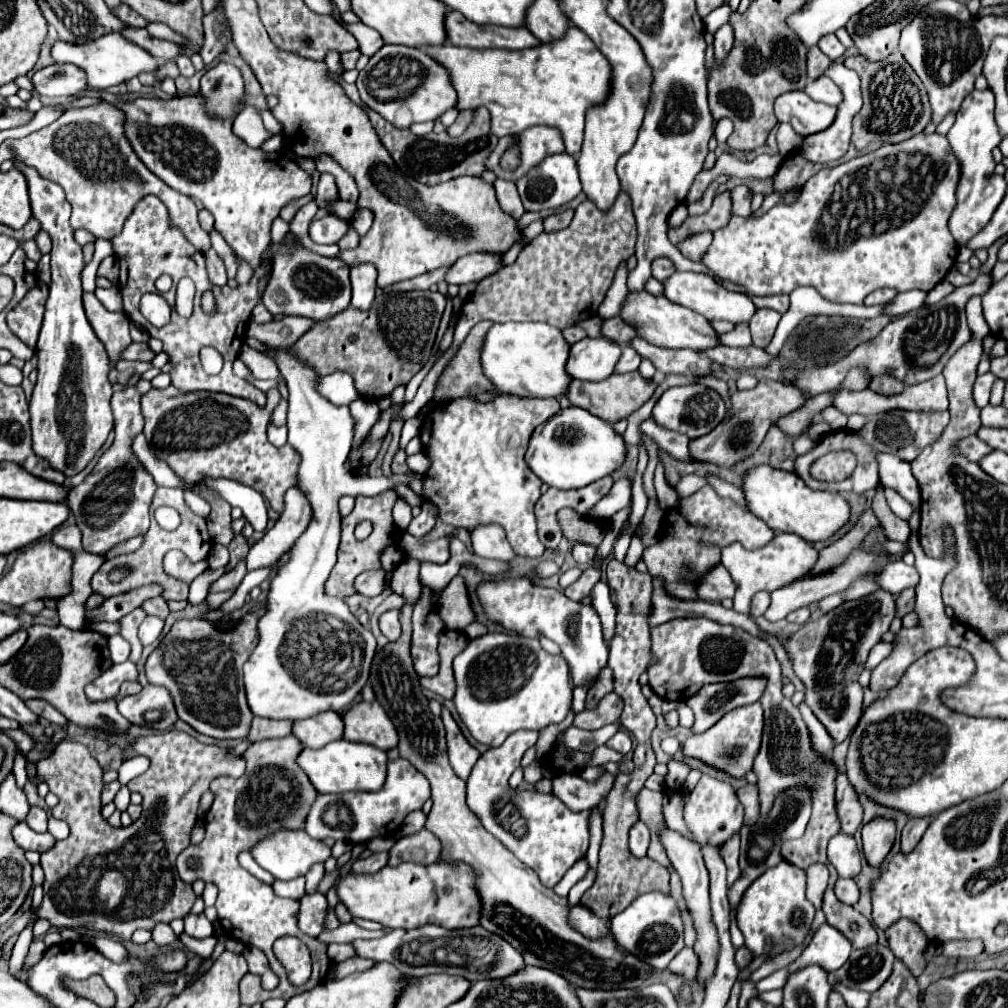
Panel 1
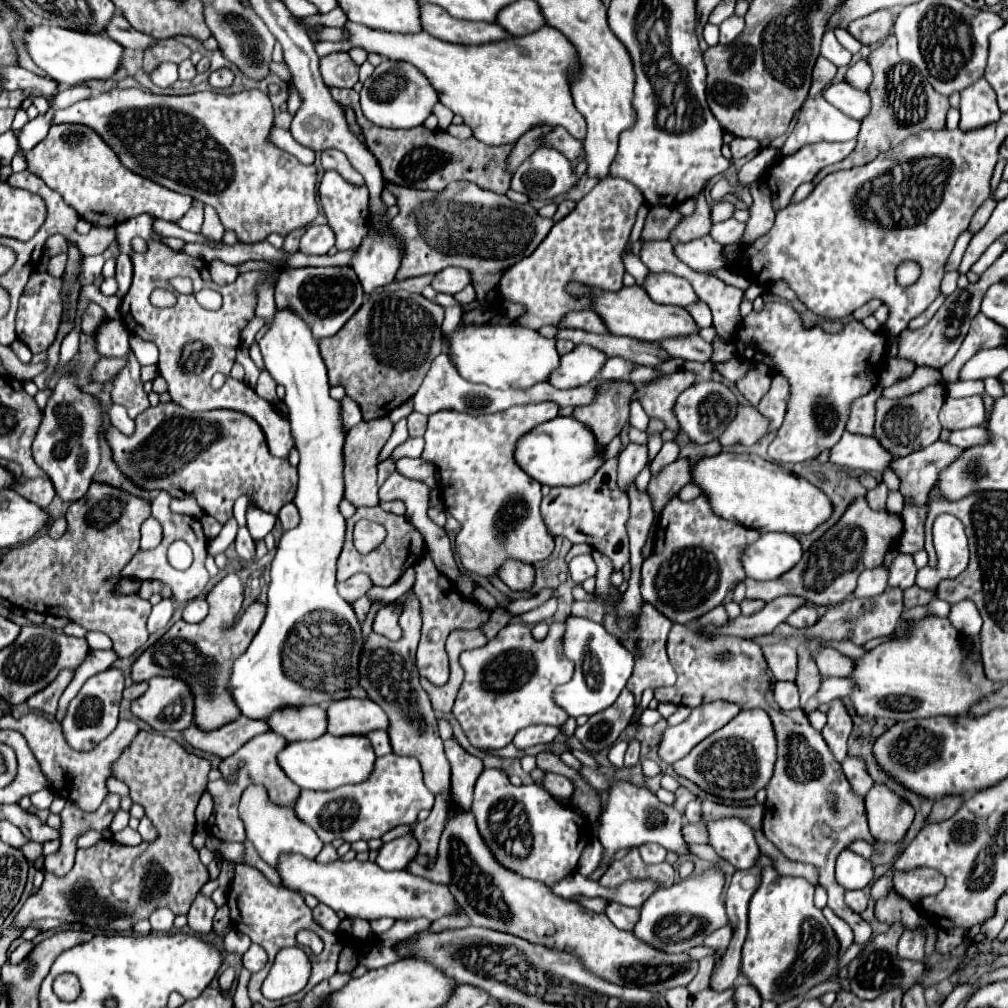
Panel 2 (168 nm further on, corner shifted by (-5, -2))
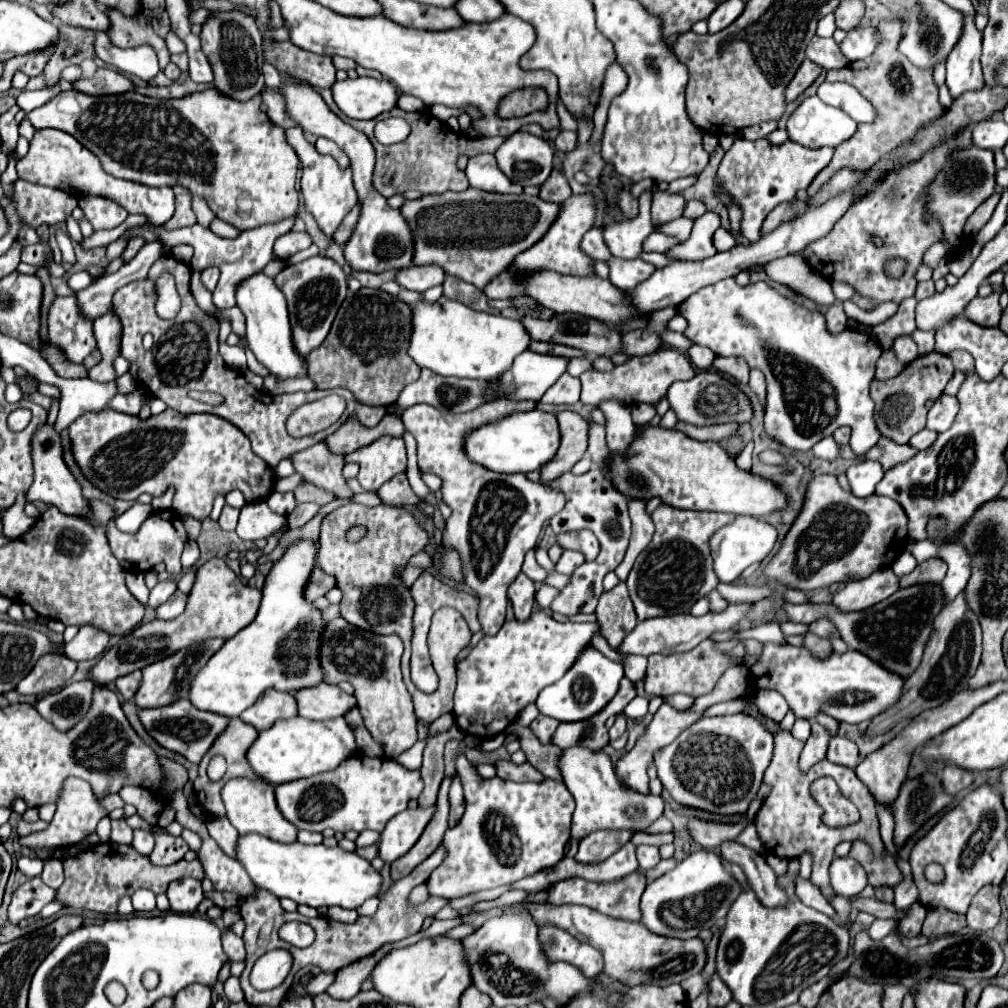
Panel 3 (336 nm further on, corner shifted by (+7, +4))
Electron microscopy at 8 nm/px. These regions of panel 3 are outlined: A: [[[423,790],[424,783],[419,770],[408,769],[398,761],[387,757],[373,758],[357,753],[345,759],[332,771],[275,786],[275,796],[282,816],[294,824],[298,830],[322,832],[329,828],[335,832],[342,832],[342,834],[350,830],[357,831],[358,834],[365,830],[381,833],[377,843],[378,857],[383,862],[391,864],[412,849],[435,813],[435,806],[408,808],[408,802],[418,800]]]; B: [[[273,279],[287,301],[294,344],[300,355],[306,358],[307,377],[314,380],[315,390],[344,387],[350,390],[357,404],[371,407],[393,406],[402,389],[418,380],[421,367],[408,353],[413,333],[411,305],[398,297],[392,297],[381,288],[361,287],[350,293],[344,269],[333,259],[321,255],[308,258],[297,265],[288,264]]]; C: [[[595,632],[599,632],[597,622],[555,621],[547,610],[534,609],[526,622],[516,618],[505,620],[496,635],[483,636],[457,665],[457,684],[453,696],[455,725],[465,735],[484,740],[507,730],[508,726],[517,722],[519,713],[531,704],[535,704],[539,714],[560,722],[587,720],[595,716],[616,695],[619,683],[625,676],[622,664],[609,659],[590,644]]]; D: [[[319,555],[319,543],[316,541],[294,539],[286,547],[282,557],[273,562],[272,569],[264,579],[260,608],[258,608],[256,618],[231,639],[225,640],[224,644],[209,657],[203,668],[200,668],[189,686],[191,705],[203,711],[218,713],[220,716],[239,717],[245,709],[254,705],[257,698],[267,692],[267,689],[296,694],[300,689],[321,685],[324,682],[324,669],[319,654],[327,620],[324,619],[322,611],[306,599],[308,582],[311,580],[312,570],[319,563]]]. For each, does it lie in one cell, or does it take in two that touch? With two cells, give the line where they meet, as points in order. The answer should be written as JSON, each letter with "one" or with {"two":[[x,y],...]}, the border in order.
{"A":{"two":[[407,808],[396,814],[383,827],[381,832]]},"B":{"two":[[349,292],[336,312],[334,321],[322,342],[305,356]]},"C":{"two":[[589,644],[579,653],[560,678],[547,685],[537,695],[535,703]]},"D":"one"}

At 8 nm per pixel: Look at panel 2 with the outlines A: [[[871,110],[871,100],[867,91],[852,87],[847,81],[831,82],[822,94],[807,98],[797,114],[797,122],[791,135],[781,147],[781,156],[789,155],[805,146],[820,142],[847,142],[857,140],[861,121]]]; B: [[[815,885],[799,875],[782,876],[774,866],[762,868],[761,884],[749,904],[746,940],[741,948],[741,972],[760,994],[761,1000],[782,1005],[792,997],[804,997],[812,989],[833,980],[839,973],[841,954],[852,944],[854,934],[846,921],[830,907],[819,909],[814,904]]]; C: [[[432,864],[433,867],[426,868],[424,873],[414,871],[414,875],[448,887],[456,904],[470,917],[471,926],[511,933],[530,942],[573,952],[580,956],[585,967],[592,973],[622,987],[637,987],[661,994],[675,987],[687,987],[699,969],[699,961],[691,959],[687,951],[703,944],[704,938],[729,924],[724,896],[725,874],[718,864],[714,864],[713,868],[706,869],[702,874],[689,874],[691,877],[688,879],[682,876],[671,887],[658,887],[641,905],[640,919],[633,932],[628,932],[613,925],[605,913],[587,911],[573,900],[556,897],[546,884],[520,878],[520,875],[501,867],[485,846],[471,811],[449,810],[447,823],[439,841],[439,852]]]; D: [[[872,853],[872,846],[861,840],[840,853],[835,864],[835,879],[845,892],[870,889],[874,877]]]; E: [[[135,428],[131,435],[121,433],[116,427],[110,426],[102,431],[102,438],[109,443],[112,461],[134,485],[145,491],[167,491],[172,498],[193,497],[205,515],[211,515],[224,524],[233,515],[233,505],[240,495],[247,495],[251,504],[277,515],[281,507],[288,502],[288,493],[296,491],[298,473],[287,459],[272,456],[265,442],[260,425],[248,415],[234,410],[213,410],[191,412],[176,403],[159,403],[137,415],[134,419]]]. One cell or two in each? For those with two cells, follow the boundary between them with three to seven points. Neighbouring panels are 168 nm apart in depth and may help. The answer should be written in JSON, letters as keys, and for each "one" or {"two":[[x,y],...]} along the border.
{"A":{"two":[[822,94],[833,106],[836,106],[860,122]]},"B":{"two":[[822,910],[823,916],[835,933],[842,952]]},"C":{"two":[[633,931],[636,937],[659,950],[669,953],[686,952]]},"D":{"two":[[848,848],[865,859],[870,860]]},"E":"one"}

